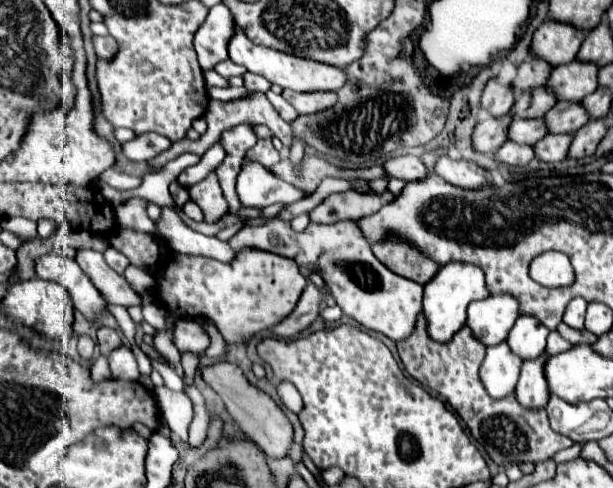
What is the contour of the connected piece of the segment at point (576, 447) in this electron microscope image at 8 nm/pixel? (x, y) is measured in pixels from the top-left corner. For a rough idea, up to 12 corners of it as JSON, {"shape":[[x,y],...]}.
{"shape":[[581,444],[558,452],[552,459],[557,465],[579,456]]}

